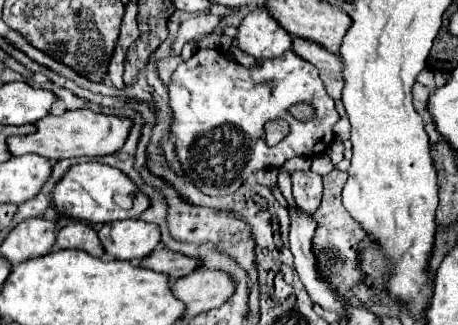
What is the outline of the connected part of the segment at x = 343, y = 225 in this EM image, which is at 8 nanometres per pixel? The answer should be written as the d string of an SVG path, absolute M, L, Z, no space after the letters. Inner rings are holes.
M334 168L328 176L324 176L324 196L322 204L314 214L314 220L318 222L316 234L314 234L314 254L318 260L318 272L338 290L338 294L350 302L352 296L352 284L362 282L362 272L358 270L358 246L364 238L362 226L346 214L346 208L342 206L342 186L346 184L348 172L342 172Z

